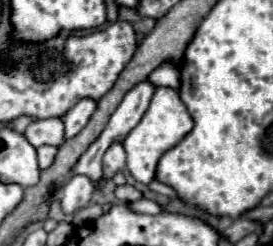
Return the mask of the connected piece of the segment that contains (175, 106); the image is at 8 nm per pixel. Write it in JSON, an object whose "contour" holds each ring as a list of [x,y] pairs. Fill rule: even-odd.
{"contour":[[[159,87],[157,93],[151,99],[151,105],[137,127],[129,131],[129,135],[123,141],[123,147],[127,151],[127,171],[135,177],[139,183],[151,183],[155,179],[155,167],[157,161],[165,151],[175,147],[189,131],[193,129],[193,119],[185,107],[185,103],[179,97],[179,91],[169,87]]]}

